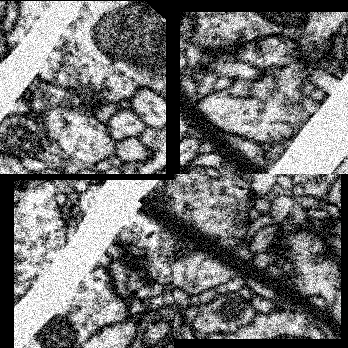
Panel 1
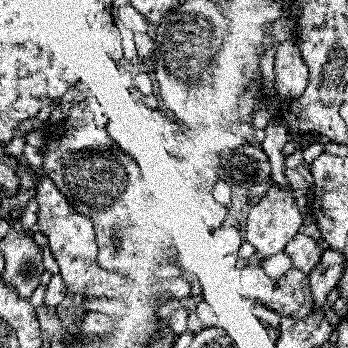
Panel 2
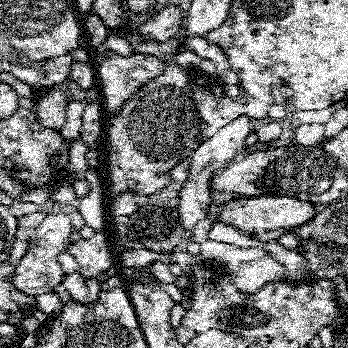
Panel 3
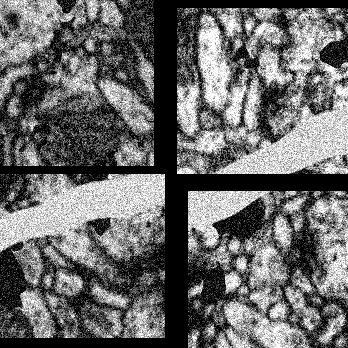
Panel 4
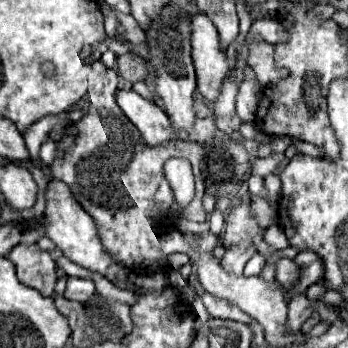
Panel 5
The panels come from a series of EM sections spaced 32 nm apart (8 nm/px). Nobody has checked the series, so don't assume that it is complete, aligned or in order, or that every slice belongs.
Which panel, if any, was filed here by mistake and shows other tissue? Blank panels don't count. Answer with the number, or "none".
none

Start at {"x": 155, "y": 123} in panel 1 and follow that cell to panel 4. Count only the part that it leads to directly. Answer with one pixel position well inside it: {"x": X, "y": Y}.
{"x": 336, "y": 316}

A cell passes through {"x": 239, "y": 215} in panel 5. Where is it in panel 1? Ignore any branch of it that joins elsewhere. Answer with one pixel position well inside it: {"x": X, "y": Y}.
{"x": 83, "y": 138}

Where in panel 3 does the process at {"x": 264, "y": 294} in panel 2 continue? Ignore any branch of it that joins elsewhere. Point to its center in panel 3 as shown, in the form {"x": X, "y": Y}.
{"x": 40, "y": 272}

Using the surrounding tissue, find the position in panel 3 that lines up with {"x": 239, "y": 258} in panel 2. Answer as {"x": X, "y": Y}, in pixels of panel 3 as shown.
{"x": 78, "y": 229}

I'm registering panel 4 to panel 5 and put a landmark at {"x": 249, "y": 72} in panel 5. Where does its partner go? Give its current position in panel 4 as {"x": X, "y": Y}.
{"x": 254, "y": 76}

